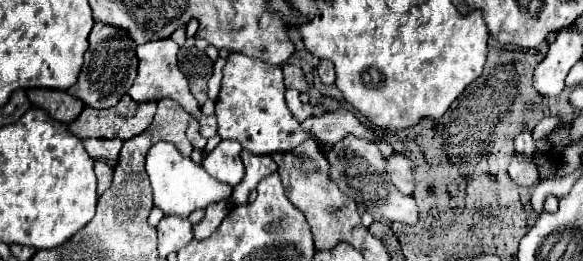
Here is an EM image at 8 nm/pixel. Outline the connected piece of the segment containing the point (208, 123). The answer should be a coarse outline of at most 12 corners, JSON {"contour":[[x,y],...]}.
{"contour":[[171,40],[137,46],[139,70],[129,96],[135,102],[177,100],[197,114],[199,134],[215,136],[205,116],[177,68]]}

